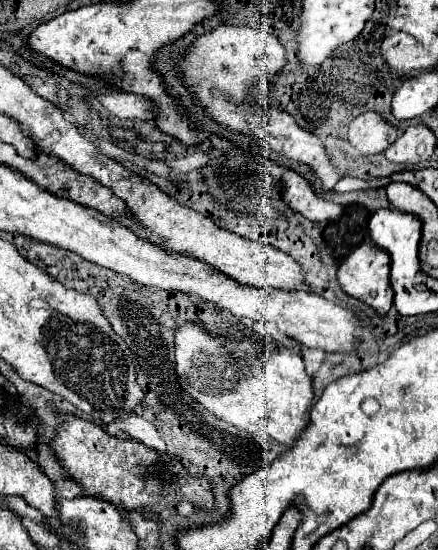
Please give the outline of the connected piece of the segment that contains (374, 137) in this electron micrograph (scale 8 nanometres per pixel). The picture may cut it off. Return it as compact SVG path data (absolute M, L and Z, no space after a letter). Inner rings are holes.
M365 112L349 124L347 138L359 154L371 156L385 152L397 140L397 130L389 126L381 114Z

